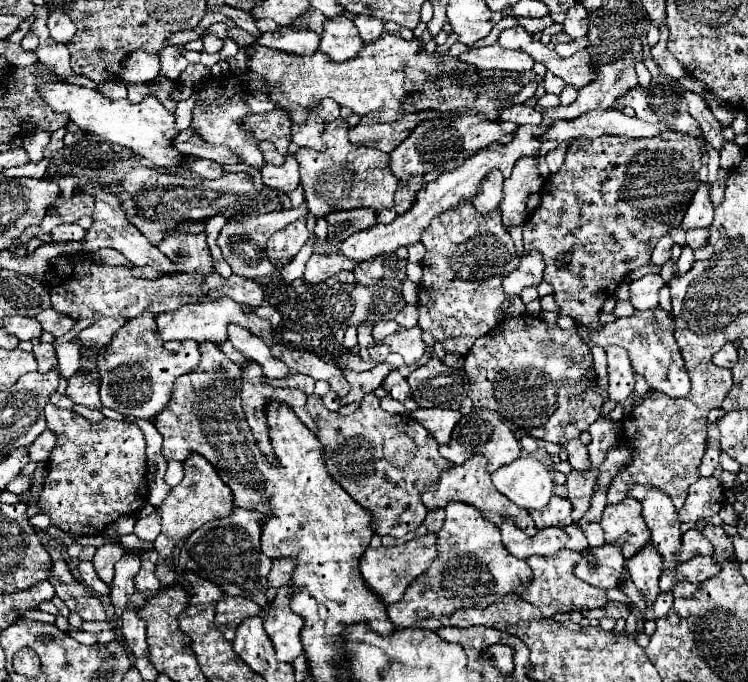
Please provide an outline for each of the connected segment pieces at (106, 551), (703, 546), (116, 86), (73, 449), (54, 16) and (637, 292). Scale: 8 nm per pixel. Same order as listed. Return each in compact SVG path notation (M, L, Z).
M108 540L106 544L102 544L92 560L98 576L102 582L112 584L114 578L114 564L124 556L124 546L116 540Z
M688 530L682 536L682 550L680 550L680 554L676 554L676 558L678 558L678 562L686 562L698 554L712 556L714 548L700 530Z
M106 82L106 84L100 84L98 90L110 100L126 98L126 84L124 82Z
M48 404L44 408L48 430L56 434L56 446L48 458L48 474L40 494L40 514L48 514L50 522L72 536L96 536L120 516L136 514L148 502L148 462L146 440L132 420L110 420L94 424L72 410Z
M60 10L50 12L46 24L48 24L50 36L52 36L56 42L62 42L62 44L68 44L68 40L70 40L70 38L74 36L74 32L76 32L76 26L74 26L74 22L70 20L70 16L68 16L66 12L60 12Z
M648 274L640 280L630 282L630 304L636 310L656 308L662 286L664 286L664 280L658 274Z

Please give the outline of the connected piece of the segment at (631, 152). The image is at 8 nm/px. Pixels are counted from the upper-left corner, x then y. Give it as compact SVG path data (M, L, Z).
M664 132L660 136L654 136L654 138L640 138L640 140L634 140L634 138L624 138L624 136L600 136L596 140L576 140L570 144L568 152L566 152L566 160L562 164L562 168L548 176L542 190L540 190L540 196L542 196L542 204L538 206L538 210L534 214L528 216L528 222L524 224L524 248L526 252L528 250L540 250L544 254L544 260L546 260L546 270L544 270L544 282L552 284L554 288L554 300L558 302L560 310L564 316L570 316L578 322L582 322L584 326L588 326L590 330L600 330L604 324L600 324L598 320L598 314L600 314L600 308L606 300L606 294L608 298L616 292L616 288L620 286L620 282L634 270L634 268L640 268L644 264L650 262L650 256L652 256L652 250L656 246L656 242L672 228L678 228L682 218L684 218L684 210L688 208L688 202L692 198L692 194L696 192L698 188L698 170L702 168L702 146L698 142L698 138L694 136L688 136L688 134L682 134L682 132Z

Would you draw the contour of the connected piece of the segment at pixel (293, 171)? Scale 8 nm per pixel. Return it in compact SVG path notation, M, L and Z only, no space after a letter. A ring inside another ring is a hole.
M292 154L286 156L286 162L282 166L274 166L274 164L264 164L264 168L260 170L262 174L262 182L278 188L282 192L292 192L298 184L300 184L300 174L298 174L298 162Z

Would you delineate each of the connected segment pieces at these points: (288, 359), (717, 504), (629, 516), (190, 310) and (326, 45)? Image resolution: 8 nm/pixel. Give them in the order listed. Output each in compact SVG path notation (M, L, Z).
M274 344L272 346L272 354L274 358L282 360L288 368L292 368L294 372L306 374L314 380L324 380L330 384L332 392L336 392L340 398L344 398L348 394L348 382L344 380L340 368L322 362L316 354L310 354L306 350L298 350L298 348L290 348L286 344Z
M698 478L690 488L688 488L688 498L684 508L678 512L680 522L698 522L700 518L716 516L720 508L724 506L724 488L722 484L714 478Z
M626 498L616 506L608 504L600 524L606 532L606 542L610 544L616 544L626 532L632 534L632 546L622 546L622 556L626 560L640 552L652 540L652 532L642 518L642 506L636 498Z
M218 298L214 302L204 302L204 304L186 304L186 306L180 306L178 310L174 310L172 314L158 314L156 322L158 322L160 338L164 338L164 340L196 340L196 342L208 340L208 342L220 344L220 342L228 340L226 330L230 324L242 326L264 340L272 340L276 334L272 324L266 318L260 318L254 312L246 312L242 308L242 304L234 302L232 298Z
M346 16L326 20L324 32L320 38L322 38L320 50L336 62L354 58L364 46L364 40L360 38L354 22Z

